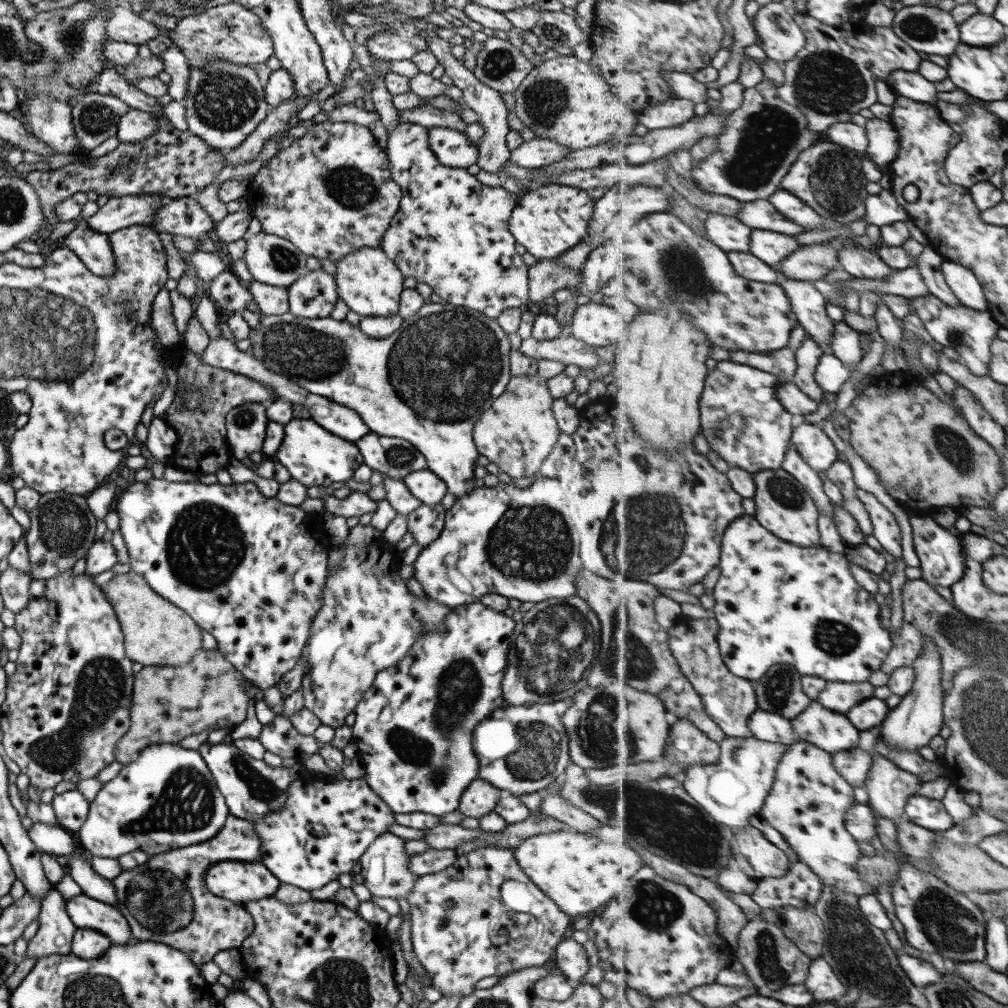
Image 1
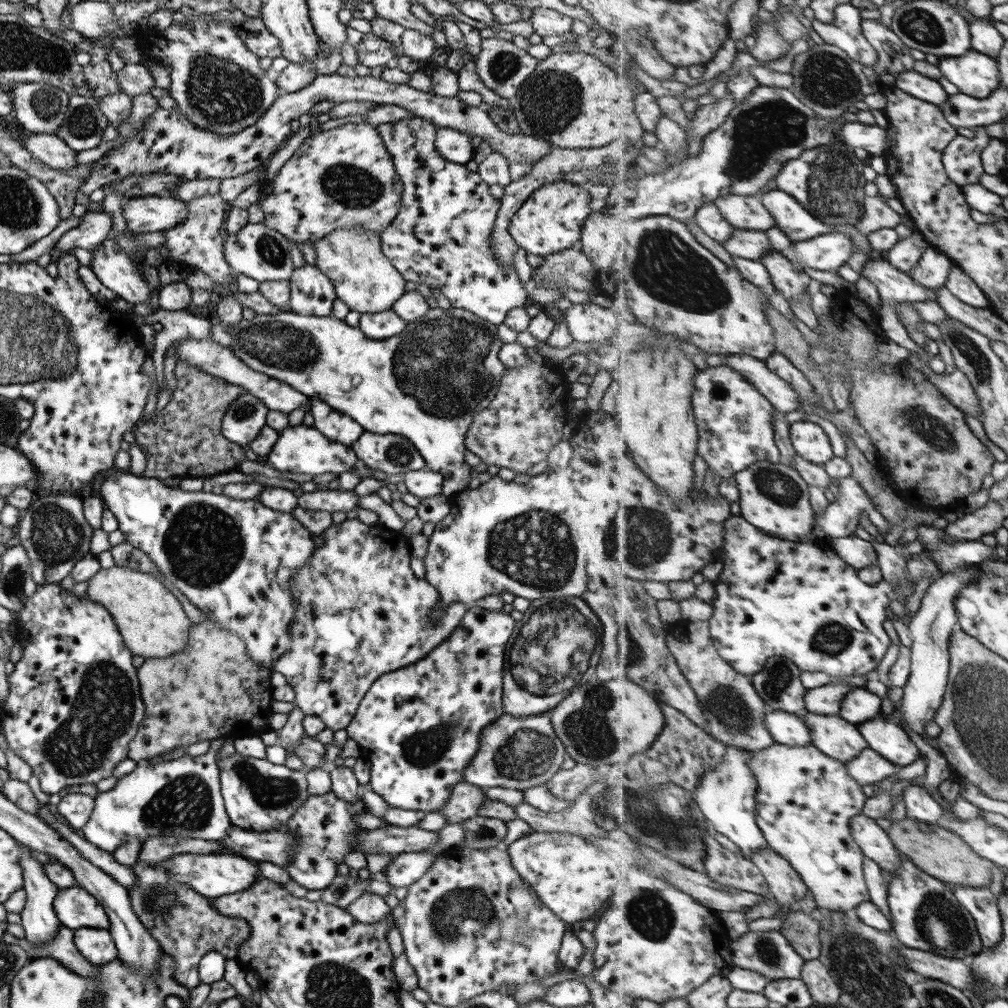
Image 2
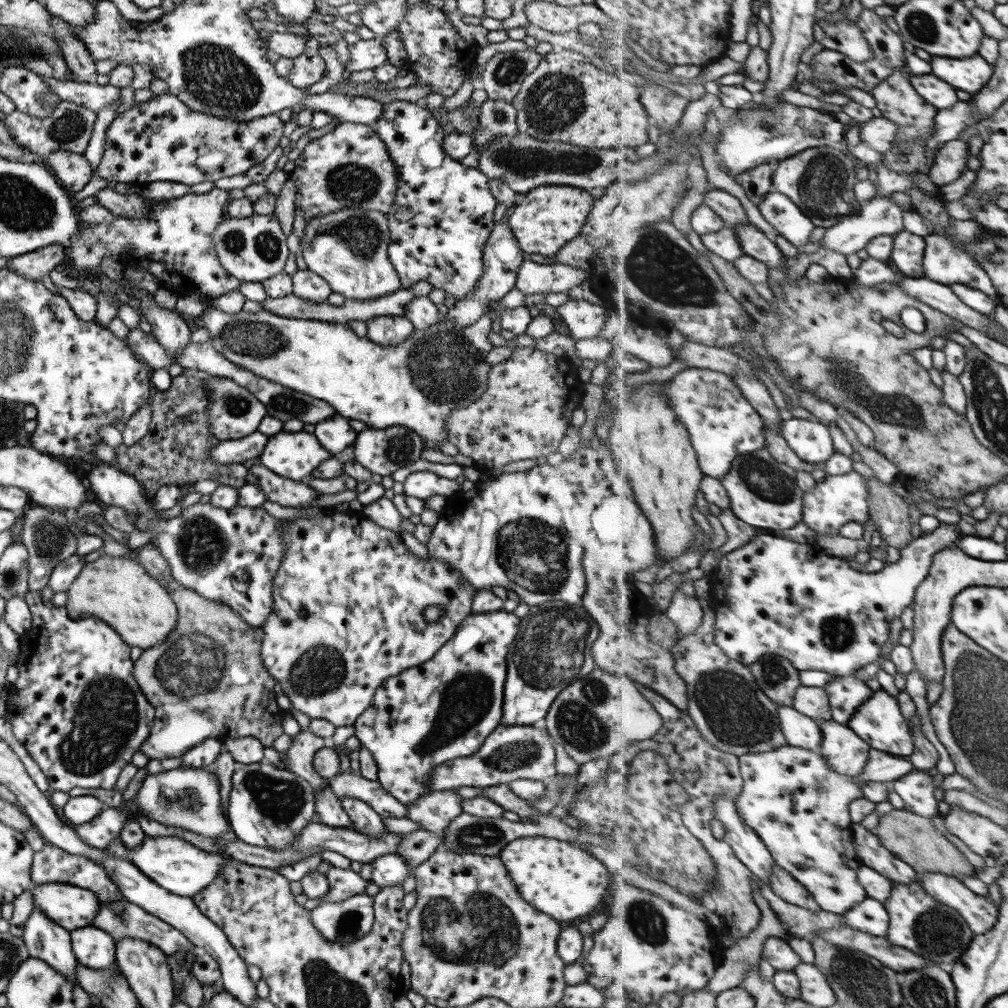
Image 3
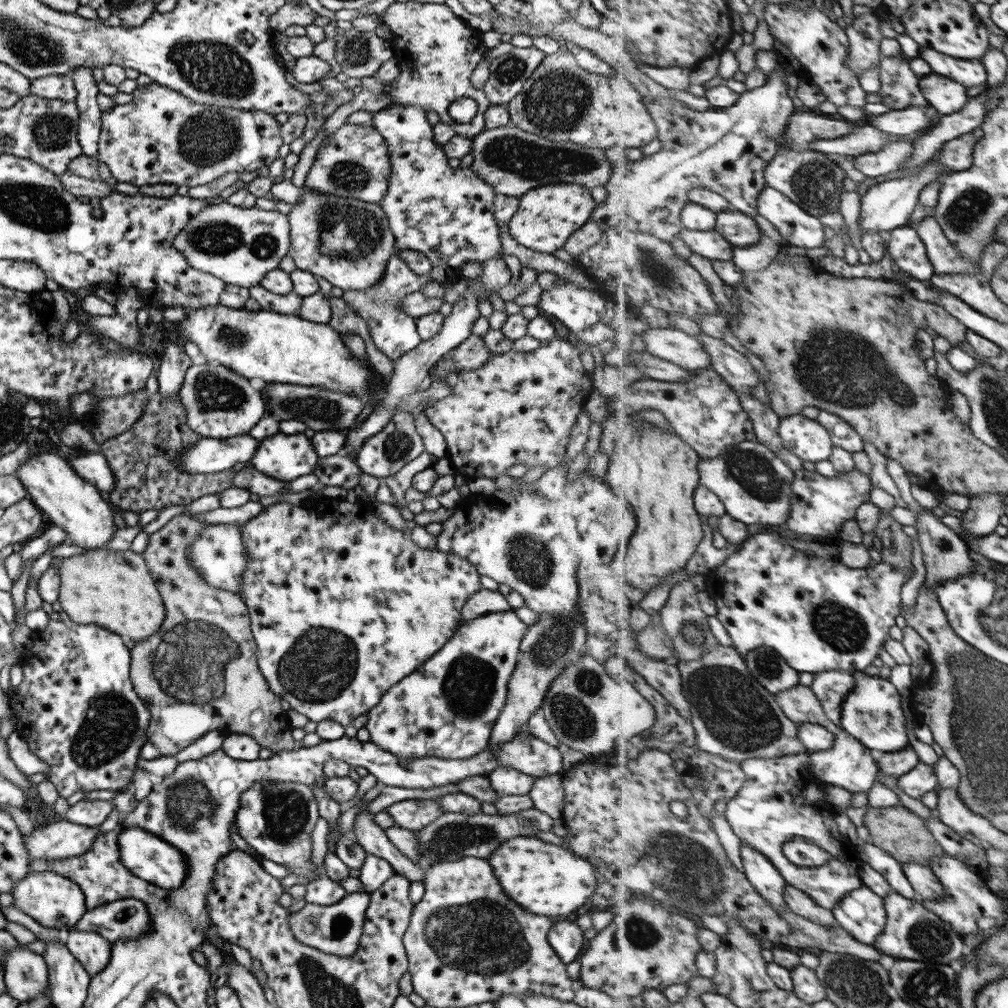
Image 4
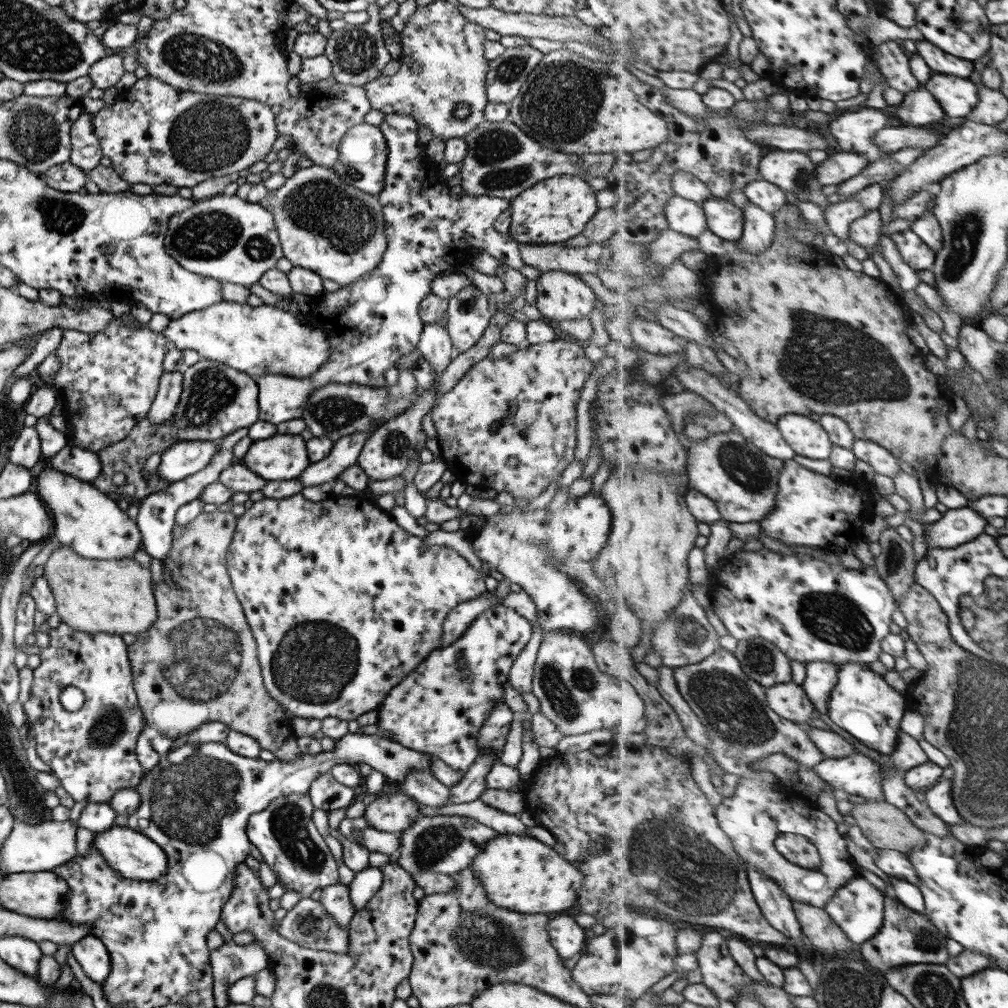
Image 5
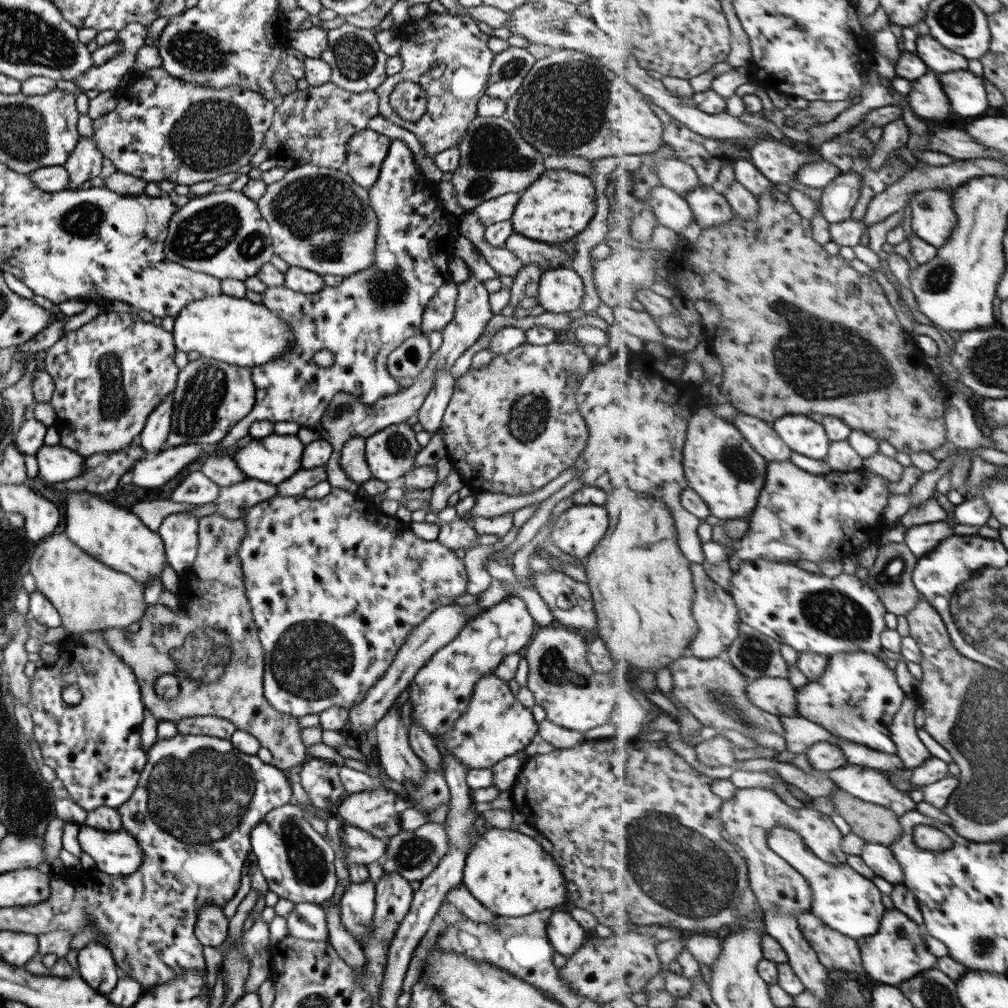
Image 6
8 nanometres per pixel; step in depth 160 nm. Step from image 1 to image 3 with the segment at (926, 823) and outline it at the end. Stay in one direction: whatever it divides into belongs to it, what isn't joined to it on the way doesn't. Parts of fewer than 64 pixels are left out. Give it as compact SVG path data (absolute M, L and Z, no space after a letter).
M915 769L895 780L892 788L904 801L905 810L930 819L940 816L939 801L935 798L935 788L939 783L938 777L932 777L925 770Z

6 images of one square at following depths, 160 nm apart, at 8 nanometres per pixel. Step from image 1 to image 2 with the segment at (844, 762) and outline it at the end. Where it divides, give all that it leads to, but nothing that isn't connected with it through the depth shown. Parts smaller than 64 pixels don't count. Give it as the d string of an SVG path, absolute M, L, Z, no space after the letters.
M871 747L863 749L852 761L849 761L849 774L861 784L873 784L882 781L885 777L891 776L901 770L898 764L883 758L879 752Z

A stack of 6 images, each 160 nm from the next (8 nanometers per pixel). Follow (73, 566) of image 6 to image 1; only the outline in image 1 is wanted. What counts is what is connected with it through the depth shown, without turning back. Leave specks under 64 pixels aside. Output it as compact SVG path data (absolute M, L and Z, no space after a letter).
M131 570L115 574L101 592L119 621L125 657L132 663L143 667L183 667L202 648L200 628L191 617L153 593L140 574Z

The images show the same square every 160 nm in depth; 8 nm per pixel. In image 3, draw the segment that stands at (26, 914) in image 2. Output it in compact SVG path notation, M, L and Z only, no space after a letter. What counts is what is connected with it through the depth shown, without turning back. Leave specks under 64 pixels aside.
M39 907L29 913L20 939L29 957L42 960L74 985L78 984L74 969L77 962L70 947L70 931L50 921Z

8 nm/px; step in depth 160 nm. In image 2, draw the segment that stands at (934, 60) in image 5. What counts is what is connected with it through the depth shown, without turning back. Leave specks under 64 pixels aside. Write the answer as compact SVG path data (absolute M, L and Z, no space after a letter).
M972 49L964 56L940 58L938 68L944 78L959 86L960 93L987 98L1001 85L997 59Z

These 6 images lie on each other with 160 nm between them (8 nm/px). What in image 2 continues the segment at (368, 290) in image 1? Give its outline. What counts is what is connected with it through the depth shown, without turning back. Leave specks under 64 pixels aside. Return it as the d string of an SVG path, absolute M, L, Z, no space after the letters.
M360 224L350 225L349 230L336 228L313 244L317 268L332 282L336 298L348 306L348 310L363 313L381 313L391 311L392 304L404 293L404 278L383 256L380 247L379 232L370 232Z

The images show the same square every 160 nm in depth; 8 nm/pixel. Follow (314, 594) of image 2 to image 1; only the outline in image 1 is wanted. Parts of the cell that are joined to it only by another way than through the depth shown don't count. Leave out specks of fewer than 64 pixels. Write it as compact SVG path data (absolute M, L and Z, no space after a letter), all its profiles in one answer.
M348 536L339 545L343 549L343 559L337 567L325 567L325 585L321 589L321 608L317 611L312 625L308 629L308 640L301 649L299 659L304 662L304 673L301 679L303 707L312 712L320 724L339 728L343 719L354 711L361 695L372 685L373 677L385 668L395 666L407 657L409 647L425 633L436 629L452 609L437 603L423 594L416 598L407 591L405 580L397 575L401 568L400 554L392 547L387 547L382 536L374 541L353 546L348 545Z

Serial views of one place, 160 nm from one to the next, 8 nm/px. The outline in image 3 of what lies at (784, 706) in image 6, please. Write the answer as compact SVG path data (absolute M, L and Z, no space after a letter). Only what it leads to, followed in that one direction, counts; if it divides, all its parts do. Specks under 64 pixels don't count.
M802 684L800 688L801 690L797 689L793 707L818 722L821 719L833 719L832 706L825 687L812 687Z

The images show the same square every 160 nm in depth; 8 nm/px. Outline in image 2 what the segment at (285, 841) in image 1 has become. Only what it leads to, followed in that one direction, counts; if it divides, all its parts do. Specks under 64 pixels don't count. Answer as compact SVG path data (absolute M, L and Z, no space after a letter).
M332 791L323 796L308 796L305 804L300 806L293 816L284 822L284 825L278 826L277 830L292 832L292 836L300 842L300 845L292 850L292 857L282 866L293 882L307 890L321 890L331 884L333 877L337 874L337 865L343 862L345 854L352 852L350 840L356 838L356 832L362 830L354 818L364 814L367 810L364 808L362 796L360 794L358 796L359 798L355 802L343 802L343 800L337 799L337 796L333 796Z

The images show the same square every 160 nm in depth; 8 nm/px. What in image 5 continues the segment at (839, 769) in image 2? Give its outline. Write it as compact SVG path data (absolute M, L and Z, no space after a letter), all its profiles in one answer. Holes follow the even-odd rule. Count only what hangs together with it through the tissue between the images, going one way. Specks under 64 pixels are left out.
M740 777L733 796L722 799L716 809L716 817L745 862L773 878L793 902L809 903L825 909L840 888L856 877L855 860L847 850L844 834L837 832L837 822L829 814L803 802L795 802L781 793L781 787L782 784L772 786L766 780ZM794 832L808 836L821 850L822 868L819 871L800 867L777 850L777 838Z

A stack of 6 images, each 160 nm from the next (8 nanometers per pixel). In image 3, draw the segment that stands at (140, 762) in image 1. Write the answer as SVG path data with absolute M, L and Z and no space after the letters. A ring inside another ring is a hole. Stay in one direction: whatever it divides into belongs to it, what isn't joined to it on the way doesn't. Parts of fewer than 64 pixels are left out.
M176 767L145 775L135 796L128 802L135 805L135 814L144 814L159 824L177 826L214 839L229 830L228 822L221 813L219 787L217 777L204 767ZM104 806L95 818L89 822L75 825L73 829L84 843L103 849L111 840L119 837L121 826L130 818L132 818L132 814L129 811Z

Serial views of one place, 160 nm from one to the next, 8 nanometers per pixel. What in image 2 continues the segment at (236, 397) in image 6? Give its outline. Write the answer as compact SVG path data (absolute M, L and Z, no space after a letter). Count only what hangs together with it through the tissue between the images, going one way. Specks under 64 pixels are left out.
M242 391L222 416L221 434L229 442L244 447L266 426L267 411L268 408L258 398Z

